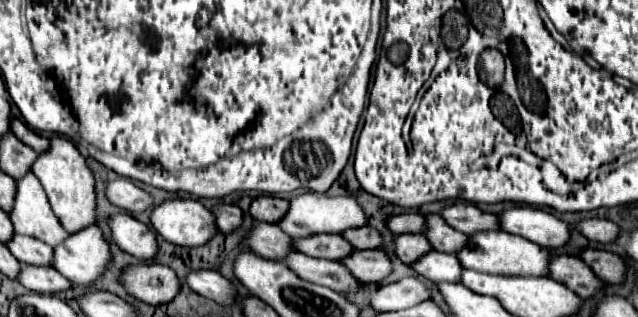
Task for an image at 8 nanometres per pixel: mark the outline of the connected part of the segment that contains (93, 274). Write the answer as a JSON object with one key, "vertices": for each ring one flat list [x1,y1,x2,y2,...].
{"vertices":[[97,226,69,234,53,248,53,268,73,284,95,282,109,262,109,244]]}

